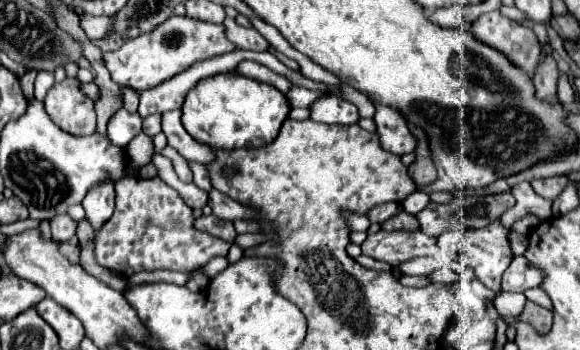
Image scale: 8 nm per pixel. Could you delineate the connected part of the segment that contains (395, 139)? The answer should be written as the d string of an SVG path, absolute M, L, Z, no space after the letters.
M378 104L374 122L376 122L376 134L380 138L380 146L384 150L398 154L398 156L414 152L416 140L410 134L406 120L396 110Z

